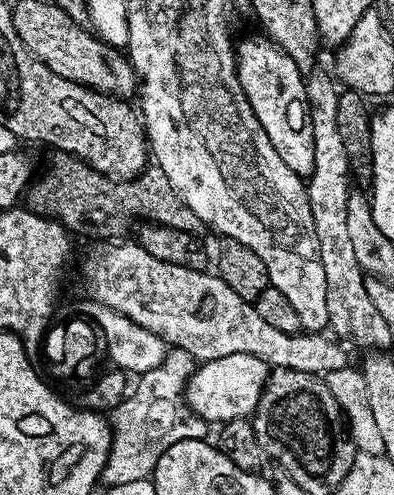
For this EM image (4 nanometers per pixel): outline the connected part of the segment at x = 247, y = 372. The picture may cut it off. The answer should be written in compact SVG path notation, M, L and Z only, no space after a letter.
M228 354L203 361L186 384L186 401L191 410L209 424L247 419L255 413L269 371L270 366L252 354Z

